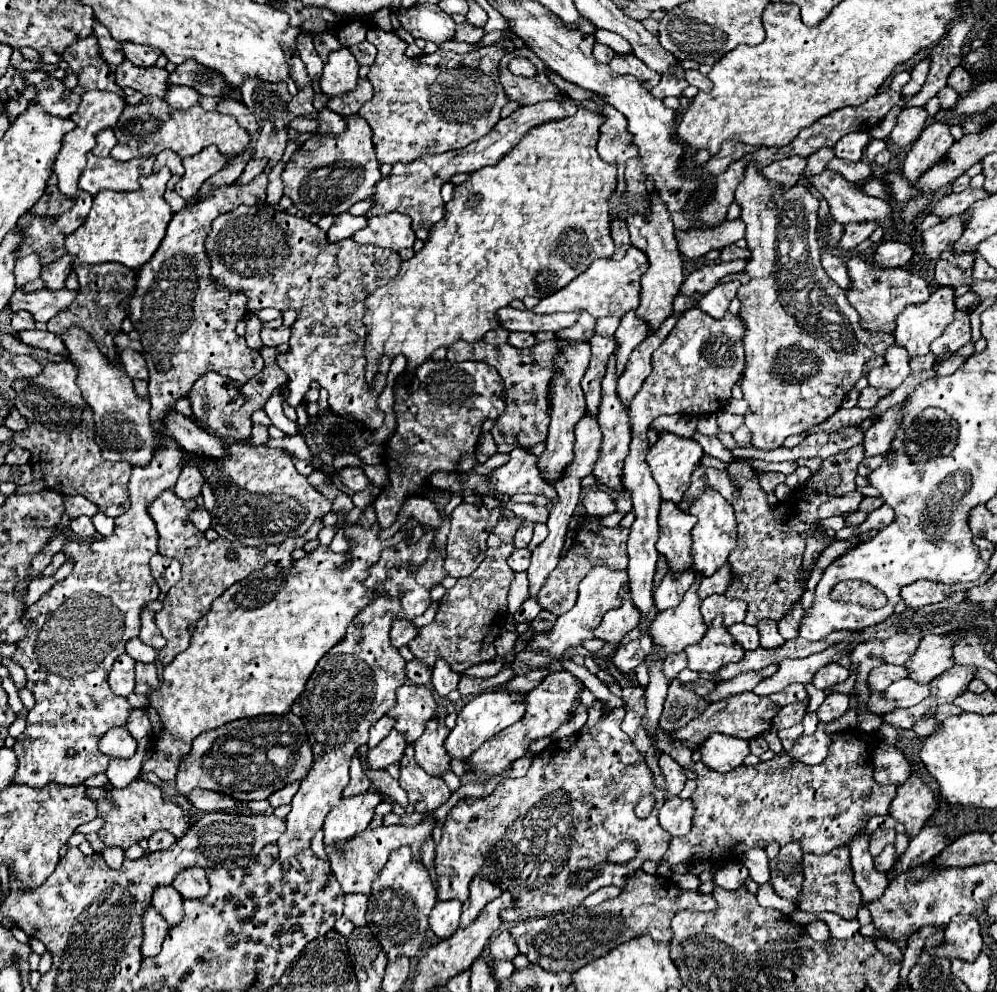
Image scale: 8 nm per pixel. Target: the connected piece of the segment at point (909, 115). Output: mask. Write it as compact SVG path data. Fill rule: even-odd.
M907 108L905 112L901 112L893 132L889 134L891 142L897 148L909 148L927 126L927 118L929 114L925 112L925 108Z

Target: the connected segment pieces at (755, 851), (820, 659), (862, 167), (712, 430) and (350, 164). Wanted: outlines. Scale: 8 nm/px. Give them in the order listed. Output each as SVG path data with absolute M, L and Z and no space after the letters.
M751 848L743 854L743 864L747 866L747 870L751 872L751 880L755 880L757 884L769 882L769 858L765 854L763 848Z
M839 642L835 646L829 646L827 650L819 652L819 654L811 654L803 660L783 660L779 664L779 670L765 678L763 682L759 682L753 692L757 692L757 696L771 696L775 692L781 692L781 688L793 684L793 682L801 682L801 684L807 684L811 682L813 674L825 666L825 664L831 664L835 662L843 652L851 650L855 646L855 642Z
M833 158L827 164L827 168L833 170L833 172L839 172L845 180L849 180L853 184L857 184L857 182L863 184L871 176L871 166L865 164L865 162L849 162L849 160L837 160L837 158Z
M716 415L715 420L699 420L697 430L704 435L716 436L719 431Z
M361 116L347 118L347 130L339 136L321 134L301 144L283 170L285 196L293 200L297 210L305 216L339 216L355 202L373 194L375 184L381 180L379 162L373 152L373 130Z

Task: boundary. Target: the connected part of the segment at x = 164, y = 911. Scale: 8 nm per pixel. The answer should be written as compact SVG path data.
M163 884L161 888L155 888L151 904L161 912L161 916L165 916L169 926L175 926L177 922L181 922L181 918L183 918L183 898L173 886Z

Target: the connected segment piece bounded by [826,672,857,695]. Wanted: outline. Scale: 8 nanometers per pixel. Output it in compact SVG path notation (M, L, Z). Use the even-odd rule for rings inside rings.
M851 672L851 674L849 674L849 678L847 678L847 680L845 680L843 683L835 685L833 689L827 689L826 695L834 692L850 694L853 692L856 680L857 674L855 674L855 672Z

